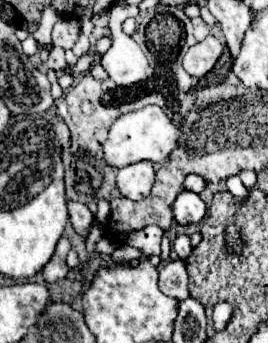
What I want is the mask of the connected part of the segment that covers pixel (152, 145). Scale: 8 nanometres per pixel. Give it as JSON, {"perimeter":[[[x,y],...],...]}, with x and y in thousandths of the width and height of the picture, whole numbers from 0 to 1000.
{"perimeter":[[[545,306],[515,324],[463,329],[425,353],[425,364],[410,370],[403,411],[388,417],[388,452],[418,487],[470,487],[537,464],[567,475],[612,475],[664,429],[664,399],[672,370],[634,353],[634,341],[590,306]]]}

